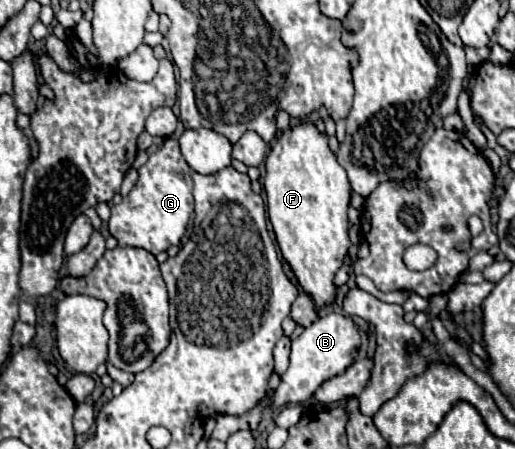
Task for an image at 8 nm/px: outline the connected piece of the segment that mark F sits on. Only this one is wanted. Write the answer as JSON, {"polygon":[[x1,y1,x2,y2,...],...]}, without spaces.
{"polygon":[[310,120,298,122,296,126,284,130,280,138,272,144,272,150,266,158,266,176,264,176,264,190,266,190,266,208,268,218,272,222,276,242,282,250,282,256,288,260,290,268,296,274,298,284,304,292,308,292,316,300,316,308,330,304,336,296,334,274,344,262,344,256,350,248,348,240,348,206,350,206,350,182,346,170,336,162,334,152,328,146,328,134,318,130,316,124]]}

